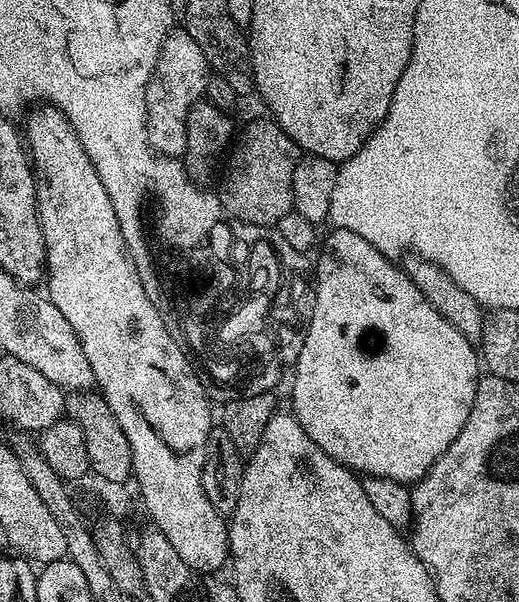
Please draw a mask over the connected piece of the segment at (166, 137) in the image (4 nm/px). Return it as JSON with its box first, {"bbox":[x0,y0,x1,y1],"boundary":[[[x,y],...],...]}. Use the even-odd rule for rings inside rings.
{"bbox":[145,28,209,156],"boundary":[[[182,28],[172,29],[163,42],[157,64],[151,73],[151,79],[147,82],[145,92],[145,108],[147,109],[147,139],[156,154],[170,154],[179,156],[187,149],[187,117],[192,106],[200,101],[207,93],[207,79],[209,67],[205,56],[201,56],[201,48],[197,48],[193,36],[189,36]]]}

